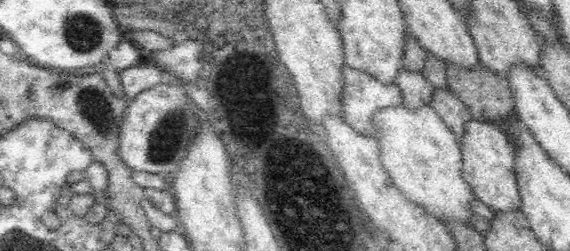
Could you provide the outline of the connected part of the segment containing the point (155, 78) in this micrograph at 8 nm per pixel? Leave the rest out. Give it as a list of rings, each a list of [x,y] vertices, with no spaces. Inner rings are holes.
[[[138,63],[134,67],[118,71],[118,77],[120,77],[120,83],[124,87],[122,99],[126,99],[126,101],[132,101],[144,89],[150,89],[150,87],[166,81],[166,75],[158,67],[144,65],[144,63]]]

